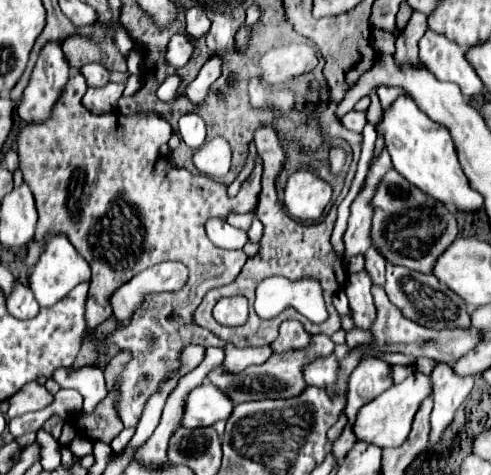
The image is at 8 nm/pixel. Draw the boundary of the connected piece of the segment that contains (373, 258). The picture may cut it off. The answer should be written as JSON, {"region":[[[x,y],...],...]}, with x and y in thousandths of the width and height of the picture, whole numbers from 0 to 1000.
{"region":[[[754,520],[745,528],[745,571],[754,579],[754,592],[758,596],[774,596],[774,604],[782,604],[782,596],[786,596],[786,587],[782,587],[782,562],[786,562],[782,541],[762,520]]]}

